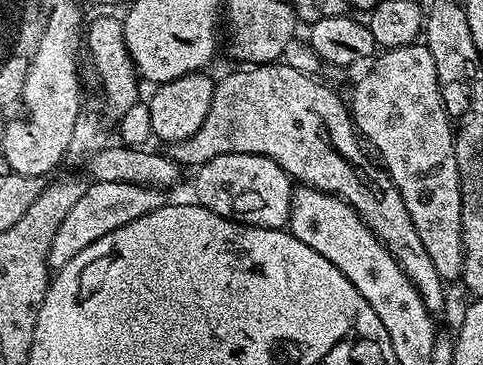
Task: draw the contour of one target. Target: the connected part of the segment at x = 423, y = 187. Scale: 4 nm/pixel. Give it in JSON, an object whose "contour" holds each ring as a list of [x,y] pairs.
{"contour":[[[416,43],[382,50],[367,67],[367,74],[356,83],[351,93],[351,101],[349,97],[351,120],[362,140],[383,156],[382,168],[393,179],[397,191],[401,191],[401,199],[405,199],[405,211],[409,211],[409,219],[413,219],[413,227],[417,227],[417,235],[421,235],[421,243],[425,243],[425,251],[429,259],[433,259],[433,267],[437,267],[444,282],[451,283],[463,271],[463,196],[455,158],[453,121],[451,117],[447,118],[449,108],[438,86],[436,64],[426,44]]]}

